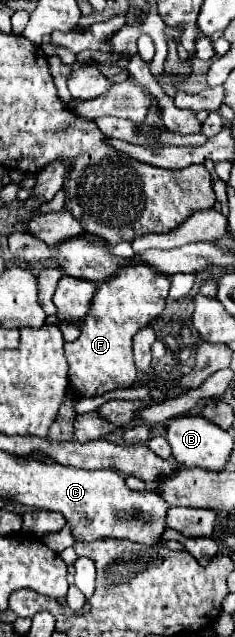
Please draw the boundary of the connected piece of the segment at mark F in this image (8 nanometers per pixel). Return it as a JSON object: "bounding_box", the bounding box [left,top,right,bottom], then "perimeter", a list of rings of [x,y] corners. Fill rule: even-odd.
{"bounding_box":[65,263,169,397],"perimeter":[[[139,263],[123,267],[117,273],[117,279],[97,287],[91,309],[81,323],[81,335],[73,343],[65,343],[69,387],[77,397],[105,395],[107,391],[135,385],[137,369],[131,349],[133,335],[163,313],[167,291],[169,277],[157,275],[151,267]]]}

